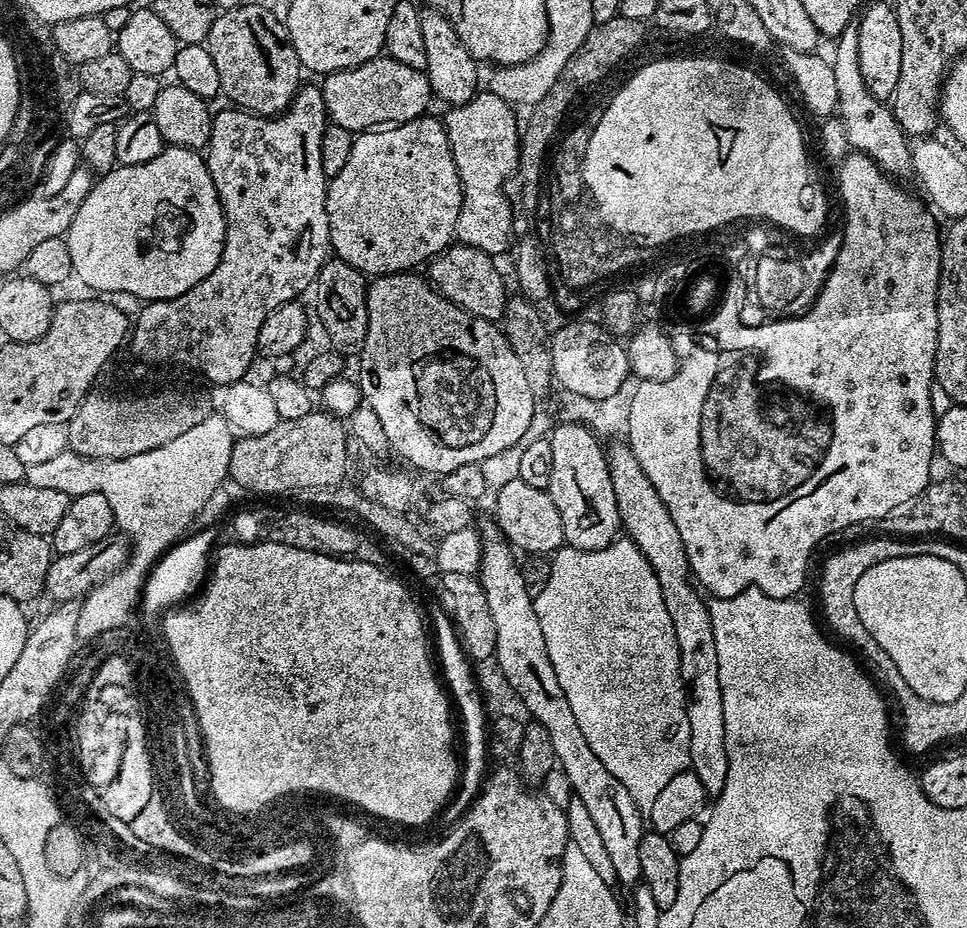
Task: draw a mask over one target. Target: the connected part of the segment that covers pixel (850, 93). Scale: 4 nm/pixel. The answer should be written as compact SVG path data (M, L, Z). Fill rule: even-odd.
M852 21L835 41L836 52L832 55L832 68L838 91L836 114L848 132L851 149L870 157L884 172L894 178L910 176L912 172L909 141L892 116L891 109L870 94L858 70L858 22Z

